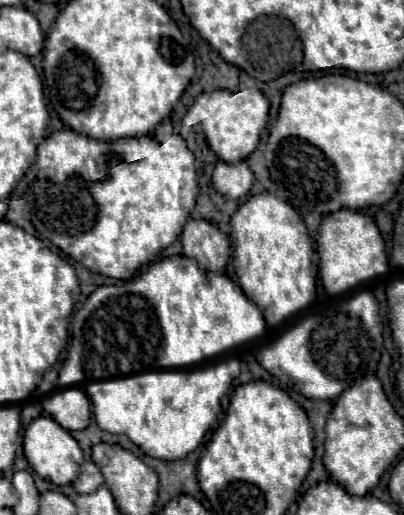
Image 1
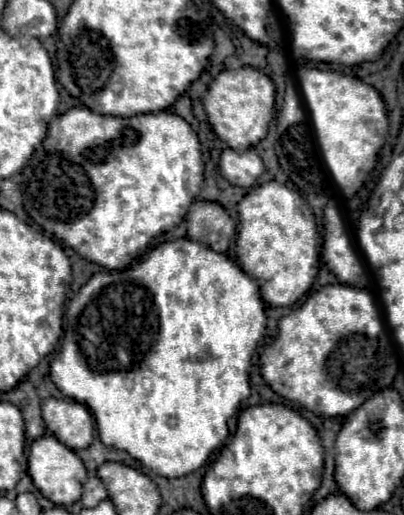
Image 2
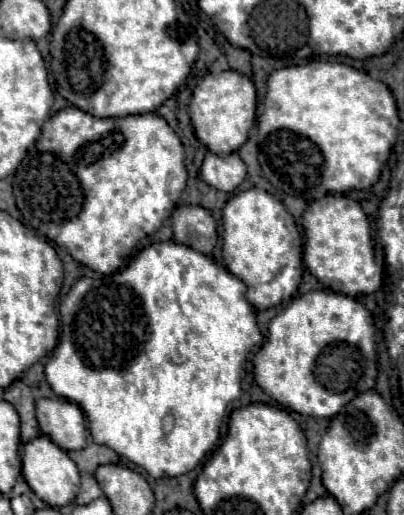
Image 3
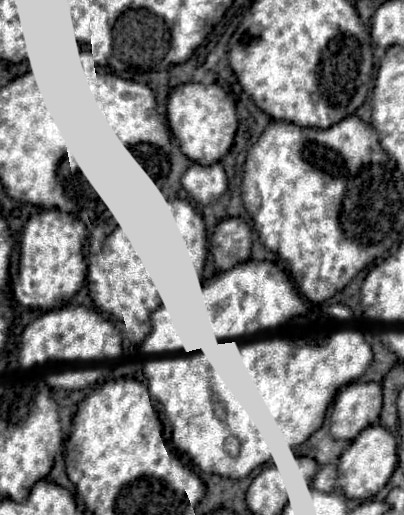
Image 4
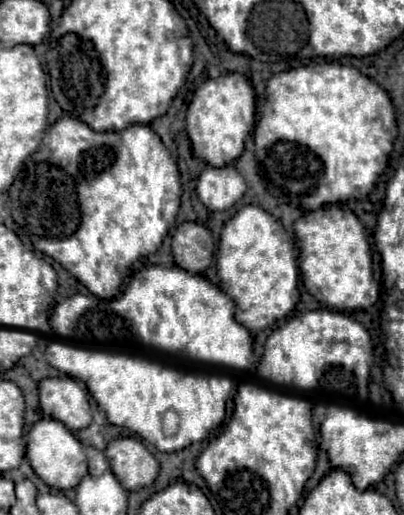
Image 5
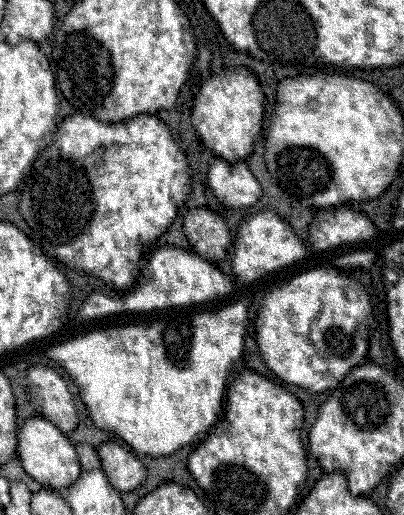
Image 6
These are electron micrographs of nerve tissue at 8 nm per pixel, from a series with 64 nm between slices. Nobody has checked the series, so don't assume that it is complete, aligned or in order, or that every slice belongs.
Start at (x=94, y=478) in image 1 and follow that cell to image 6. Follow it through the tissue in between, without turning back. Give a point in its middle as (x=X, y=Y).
(x=89, y=460)

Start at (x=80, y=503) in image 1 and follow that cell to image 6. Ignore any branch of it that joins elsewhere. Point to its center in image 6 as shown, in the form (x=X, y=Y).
(x=100, y=513)

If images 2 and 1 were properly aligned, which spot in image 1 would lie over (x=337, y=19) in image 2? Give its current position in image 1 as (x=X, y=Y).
(x=342, y=34)

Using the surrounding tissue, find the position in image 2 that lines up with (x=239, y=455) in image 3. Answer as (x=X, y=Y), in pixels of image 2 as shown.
(x=249, y=452)

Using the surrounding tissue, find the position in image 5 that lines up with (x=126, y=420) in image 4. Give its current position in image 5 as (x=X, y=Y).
(x=261, y=416)

